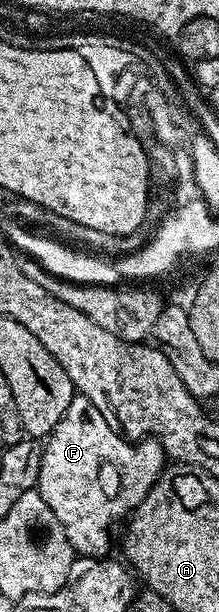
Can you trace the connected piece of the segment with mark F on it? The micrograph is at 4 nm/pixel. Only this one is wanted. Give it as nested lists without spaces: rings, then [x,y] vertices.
[[[75,394],[68,409],[64,409],[64,417],[60,417],[56,429],[45,440],[36,489],[40,497],[48,501],[48,509],[56,513],[56,521],[64,525],[68,541],[75,552],[82,557],[102,557],[109,552],[106,550],[110,547],[110,530],[114,523],[120,522],[122,518],[125,520],[142,504],[144,497],[162,474],[167,459],[168,456],[157,439],[131,441],[123,437],[108,416],[100,413],[96,405],[92,405],[92,401]]]

